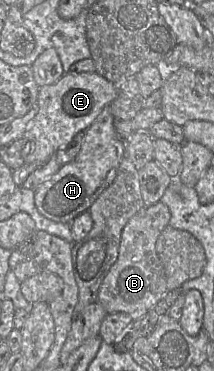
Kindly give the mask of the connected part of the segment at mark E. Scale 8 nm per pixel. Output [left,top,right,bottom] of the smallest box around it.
[24,72,119,164]

